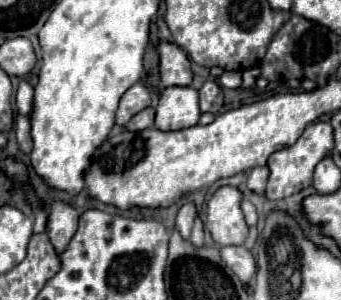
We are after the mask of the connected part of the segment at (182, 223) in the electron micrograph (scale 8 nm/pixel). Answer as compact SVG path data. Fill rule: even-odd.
M184 204L178 212L178 218L176 218L176 228L178 232L188 238L190 236L190 228L192 228L192 222L194 222L194 216L196 216L196 206L194 204Z

